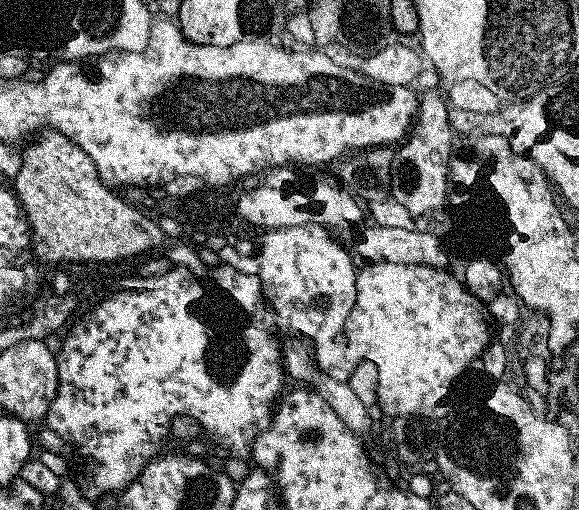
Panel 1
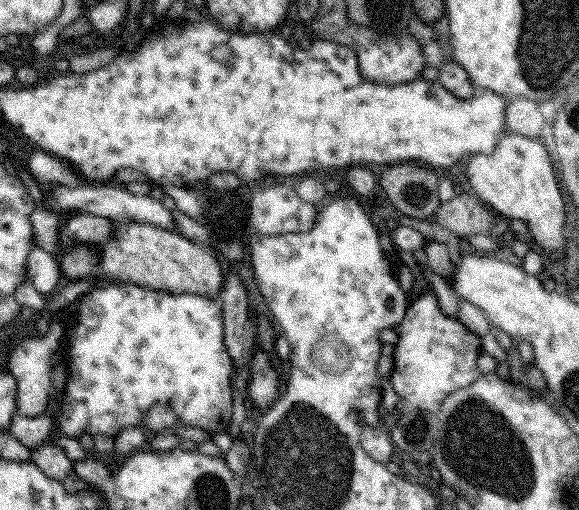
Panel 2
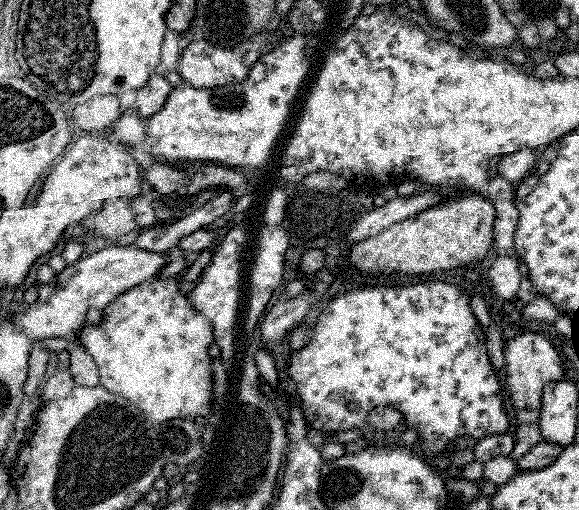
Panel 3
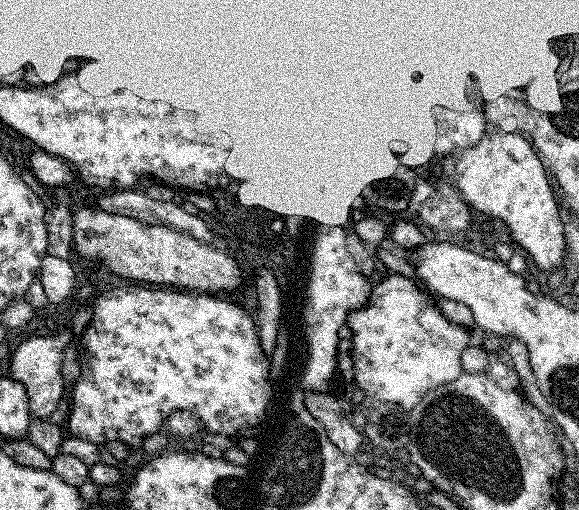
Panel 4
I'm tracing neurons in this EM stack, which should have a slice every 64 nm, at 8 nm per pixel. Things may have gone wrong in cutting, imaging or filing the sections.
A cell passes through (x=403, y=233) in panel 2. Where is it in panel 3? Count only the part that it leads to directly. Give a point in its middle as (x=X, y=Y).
(x=202, y=239)

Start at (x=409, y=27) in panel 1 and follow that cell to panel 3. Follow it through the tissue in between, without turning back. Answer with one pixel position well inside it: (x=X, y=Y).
(x=178, y=18)

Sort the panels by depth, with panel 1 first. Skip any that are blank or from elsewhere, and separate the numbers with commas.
1, 3, 4, 2

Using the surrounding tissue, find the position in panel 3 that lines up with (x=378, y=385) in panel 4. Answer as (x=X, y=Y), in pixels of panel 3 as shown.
(x=180, y=400)

